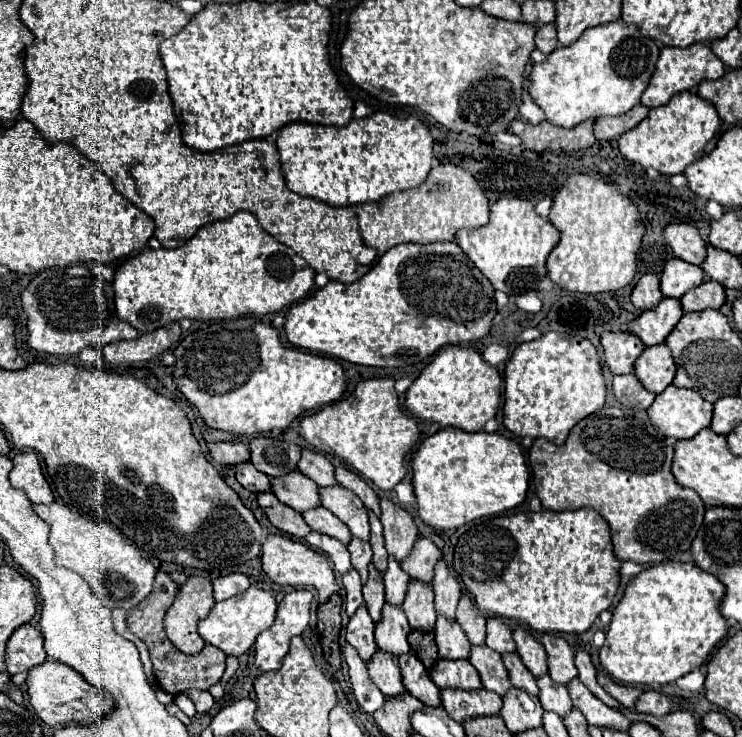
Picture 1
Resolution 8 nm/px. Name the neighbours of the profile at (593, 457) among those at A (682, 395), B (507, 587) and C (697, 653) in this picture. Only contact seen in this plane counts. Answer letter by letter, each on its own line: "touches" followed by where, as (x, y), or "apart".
A: touches (655, 424)
B: touches (597, 513)
C: touches (664, 560)

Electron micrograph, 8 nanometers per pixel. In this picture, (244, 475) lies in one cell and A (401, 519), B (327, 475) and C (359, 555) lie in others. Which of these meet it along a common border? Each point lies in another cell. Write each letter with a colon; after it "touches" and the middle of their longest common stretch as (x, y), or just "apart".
A: apart
B: apart
C: apart

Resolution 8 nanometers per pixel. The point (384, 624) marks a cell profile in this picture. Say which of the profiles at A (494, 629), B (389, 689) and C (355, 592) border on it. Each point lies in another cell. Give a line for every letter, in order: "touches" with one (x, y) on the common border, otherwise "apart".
A: apart
B: touches (388, 652)
C: apart

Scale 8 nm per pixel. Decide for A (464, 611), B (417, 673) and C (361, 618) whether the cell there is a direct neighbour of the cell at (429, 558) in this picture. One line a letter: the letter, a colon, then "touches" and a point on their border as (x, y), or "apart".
A: apart
B: apart
C: apart

